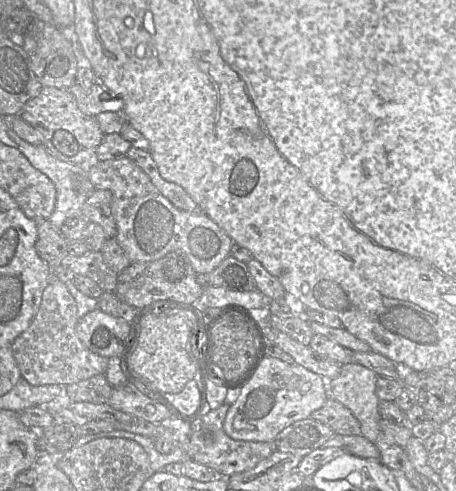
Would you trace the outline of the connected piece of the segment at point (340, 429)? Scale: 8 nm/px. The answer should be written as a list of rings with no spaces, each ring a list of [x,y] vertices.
[[[329,397],[326,403],[310,417],[328,426],[336,434],[362,435],[357,418],[347,407],[332,397]]]

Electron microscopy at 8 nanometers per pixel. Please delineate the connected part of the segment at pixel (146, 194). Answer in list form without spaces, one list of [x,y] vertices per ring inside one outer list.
[[[128,157],[95,162],[87,171],[96,190],[112,193],[115,239],[131,263],[154,261],[169,253],[184,255],[197,274],[209,274],[228,255],[233,240],[206,214],[175,207]]]

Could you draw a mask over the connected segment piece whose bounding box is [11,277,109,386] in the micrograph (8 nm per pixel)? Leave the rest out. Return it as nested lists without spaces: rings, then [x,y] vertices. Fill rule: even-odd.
[[[52,277],[29,327],[11,344],[21,377],[34,386],[67,386],[105,374],[109,358],[90,351],[81,342],[76,332],[77,323],[77,306],[73,296],[62,281]]]

